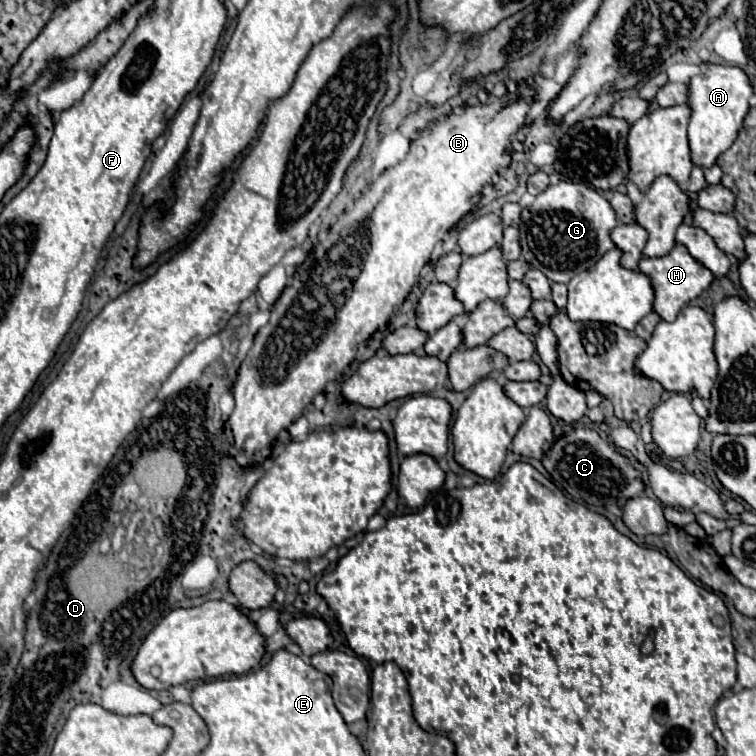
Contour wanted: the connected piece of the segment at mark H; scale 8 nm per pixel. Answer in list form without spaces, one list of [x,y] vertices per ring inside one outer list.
[[[676,244],[674,250],[662,258],[642,258],[638,262],[638,270],[650,278],[652,288],[654,288],[654,312],[658,312],[658,316],[666,322],[674,322],[678,312],[690,300],[700,296],[714,280],[712,272],[700,262],[696,262],[682,244]]]

